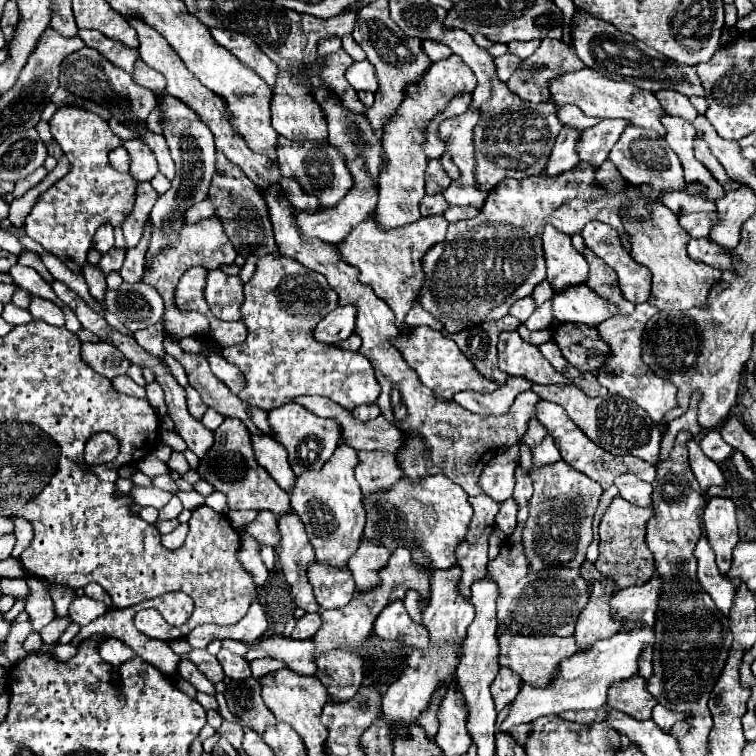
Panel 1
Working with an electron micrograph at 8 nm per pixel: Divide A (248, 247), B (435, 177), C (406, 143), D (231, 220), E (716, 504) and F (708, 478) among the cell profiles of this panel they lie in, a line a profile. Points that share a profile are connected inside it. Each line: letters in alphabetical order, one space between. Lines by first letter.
A D
B
C
E
F

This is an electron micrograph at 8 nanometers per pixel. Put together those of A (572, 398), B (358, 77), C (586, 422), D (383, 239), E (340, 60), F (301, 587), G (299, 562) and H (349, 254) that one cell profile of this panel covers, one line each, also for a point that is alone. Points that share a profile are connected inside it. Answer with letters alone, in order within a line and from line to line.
A C
B
D H
E
F G

